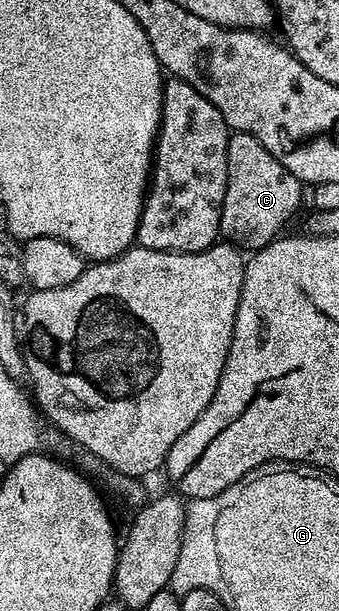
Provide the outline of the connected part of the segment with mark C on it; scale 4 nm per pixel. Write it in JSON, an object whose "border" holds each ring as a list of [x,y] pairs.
{"border":[[[231,133],[228,140],[228,184],[222,205],[221,237],[243,251],[261,250],[283,233],[286,221],[304,202],[304,186],[260,140],[247,134]]]}

